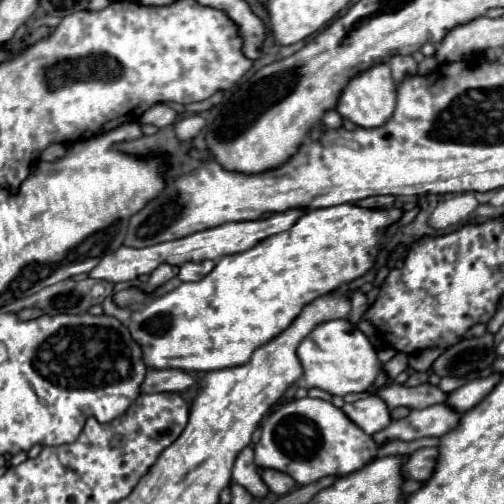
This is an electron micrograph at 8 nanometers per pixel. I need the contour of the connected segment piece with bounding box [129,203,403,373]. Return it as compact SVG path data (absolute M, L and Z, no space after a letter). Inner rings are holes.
M355 203L305 211L291 229L271 235L243 253L219 259L215 269L201 281L181 283L175 291L155 297L147 307L133 311L129 333L141 345L147 367L209 373L215 369L243 365L257 347L269 343L277 337L277 333L285 331L299 317L305 305L363 277L377 263L377 247L385 231L401 217L403 211L397 207L365 209Z

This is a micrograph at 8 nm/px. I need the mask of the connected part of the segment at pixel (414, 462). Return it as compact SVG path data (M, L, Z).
M435 447L419 449L407 457L405 465L401 467L401 475L405 479L413 479L413 481L427 481L433 473L435 461L437 461L437 449Z

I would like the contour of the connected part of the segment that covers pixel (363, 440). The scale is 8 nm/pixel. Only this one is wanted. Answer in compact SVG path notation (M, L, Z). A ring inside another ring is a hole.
M293 399L279 409L275 409L261 427L261 439L255 445L255 465L261 469L275 469L289 473L299 485L309 485L321 477L327 475L349 475L361 467L367 465L367 461L377 457L377 445L373 439L363 433L341 409L337 409L333 403L323 401L323 399Z

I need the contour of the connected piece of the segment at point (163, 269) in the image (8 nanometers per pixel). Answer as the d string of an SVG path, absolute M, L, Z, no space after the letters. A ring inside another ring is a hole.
M159 265L151 275L149 275L149 281L147 285L143 287L145 293L153 293L157 287L161 287L163 283L167 283L171 277L175 277L179 273L177 267L171 267L171 265Z

